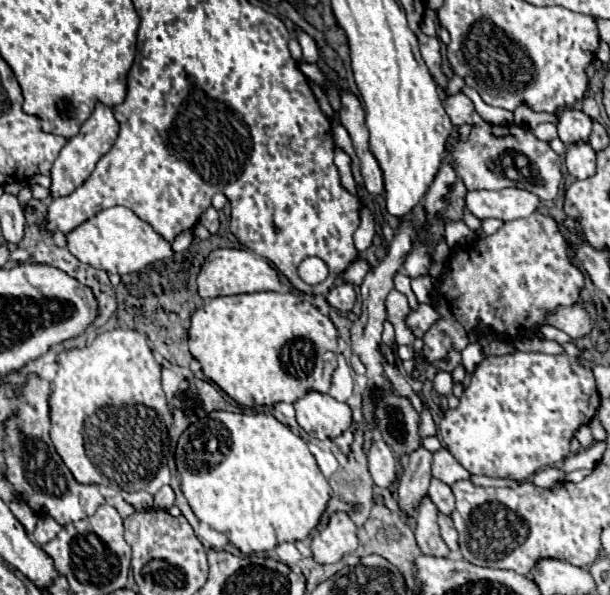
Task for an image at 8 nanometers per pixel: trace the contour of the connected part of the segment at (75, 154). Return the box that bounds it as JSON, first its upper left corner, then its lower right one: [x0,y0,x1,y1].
[50,103,120,199]

